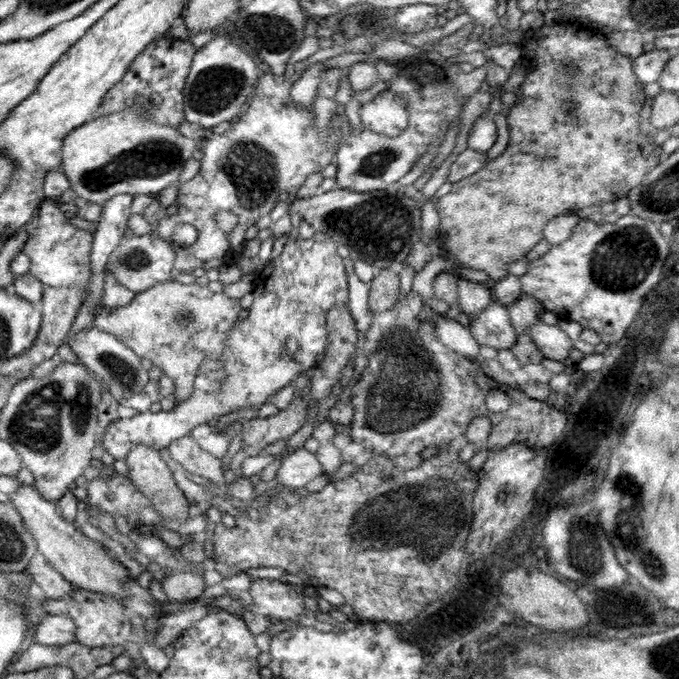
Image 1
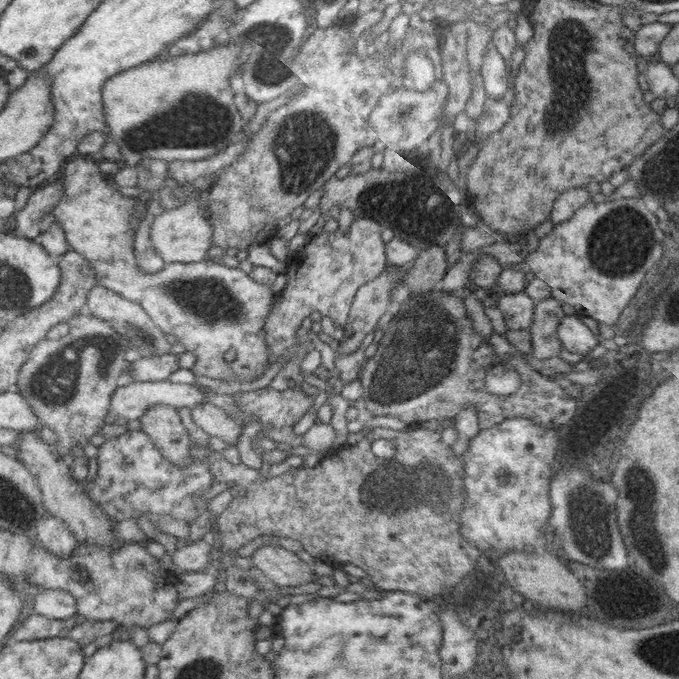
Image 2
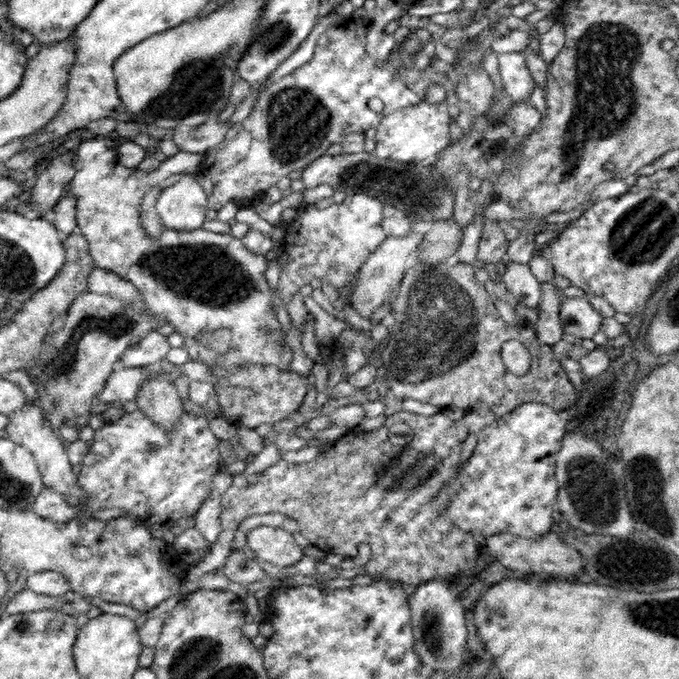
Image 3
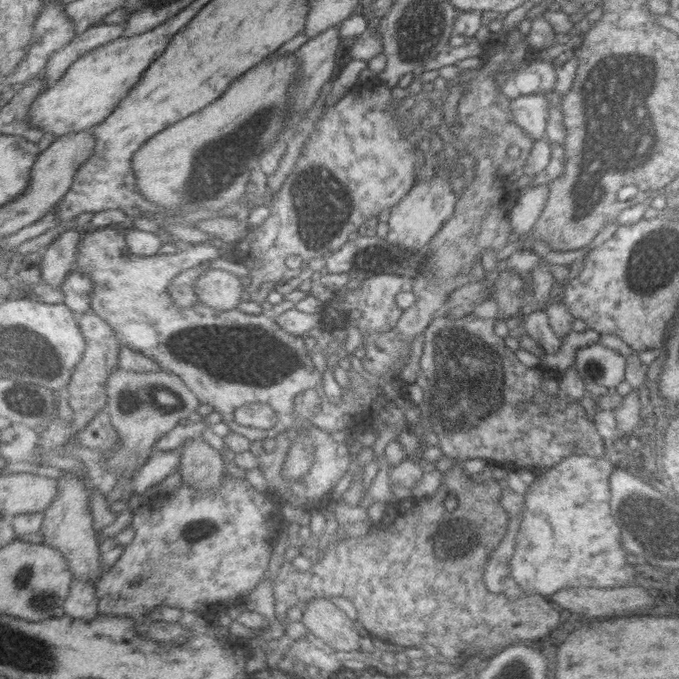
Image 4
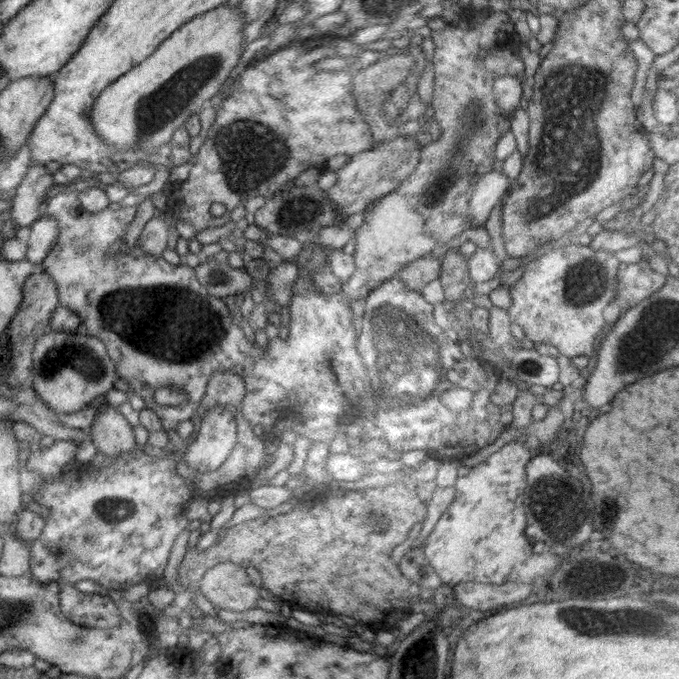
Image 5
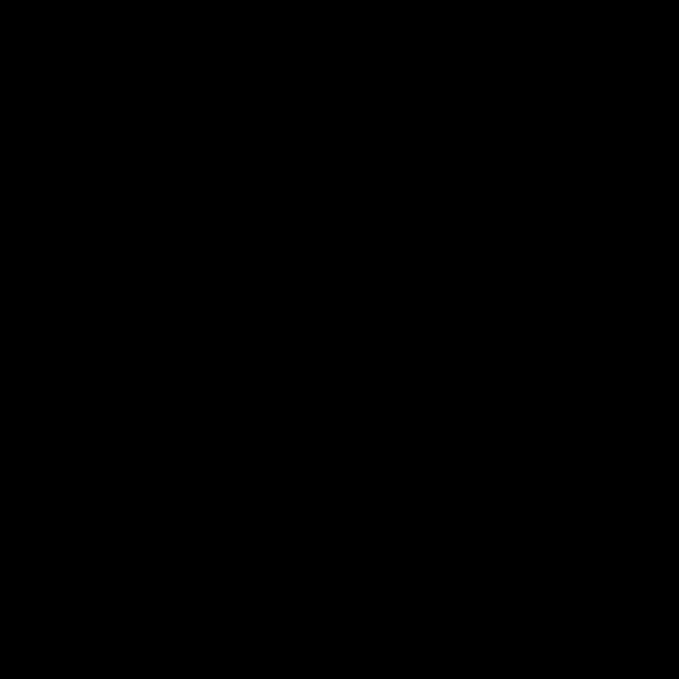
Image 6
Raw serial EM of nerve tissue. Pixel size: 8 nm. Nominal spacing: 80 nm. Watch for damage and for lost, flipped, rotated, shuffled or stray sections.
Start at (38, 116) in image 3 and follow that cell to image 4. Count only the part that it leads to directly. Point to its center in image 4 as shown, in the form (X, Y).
(57, 165)

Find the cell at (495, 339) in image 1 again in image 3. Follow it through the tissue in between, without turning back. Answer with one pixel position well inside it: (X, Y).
(520, 280)

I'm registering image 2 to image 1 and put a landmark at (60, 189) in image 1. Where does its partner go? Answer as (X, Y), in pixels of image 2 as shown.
(93, 144)

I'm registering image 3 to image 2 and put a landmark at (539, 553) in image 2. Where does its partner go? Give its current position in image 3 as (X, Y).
(539, 531)

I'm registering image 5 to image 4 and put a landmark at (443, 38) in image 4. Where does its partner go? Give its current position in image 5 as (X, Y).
(424, 0)

